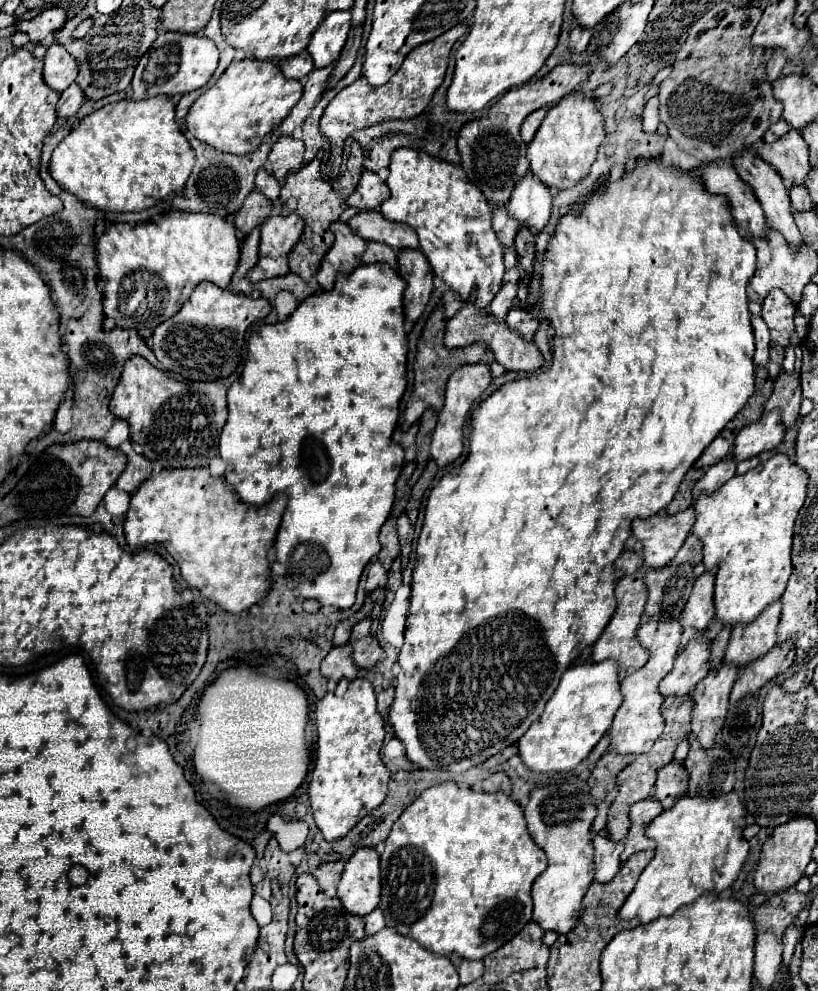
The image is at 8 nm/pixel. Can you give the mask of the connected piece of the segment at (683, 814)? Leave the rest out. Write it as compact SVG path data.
M736 793L720 799L688 799L682 795L672 809L662 811L646 827L646 837L656 843L654 857L616 915L620 919L638 917L640 923L650 923L662 915L674 915L704 893L720 895L726 891L738 877L748 855L748 841L742 835L744 827L742 803Z

